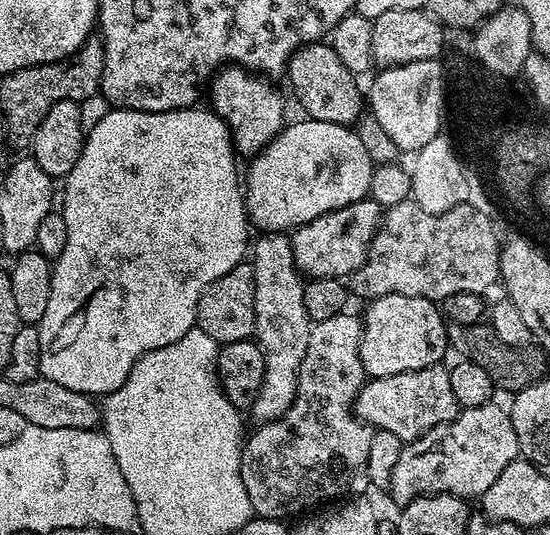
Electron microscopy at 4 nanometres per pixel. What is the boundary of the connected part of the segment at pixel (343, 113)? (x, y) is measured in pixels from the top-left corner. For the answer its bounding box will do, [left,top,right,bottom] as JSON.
[289,41,363,127]

